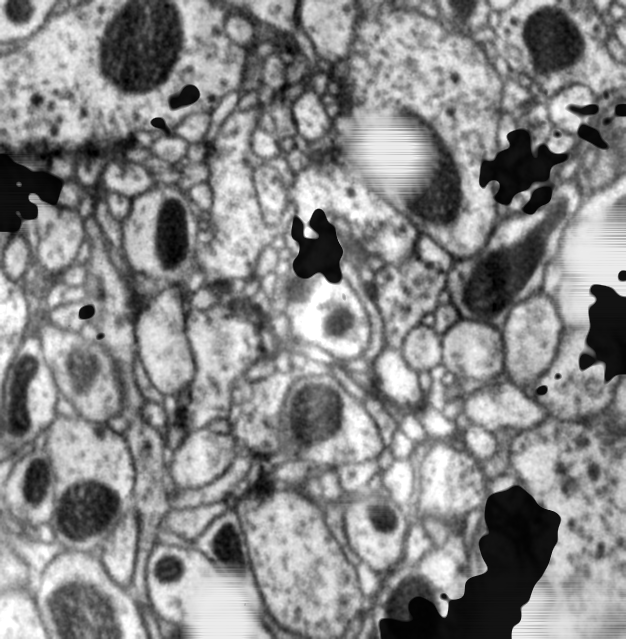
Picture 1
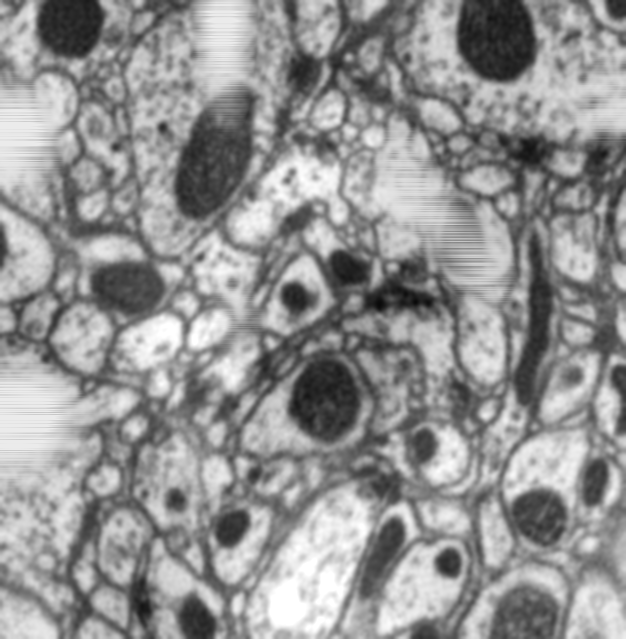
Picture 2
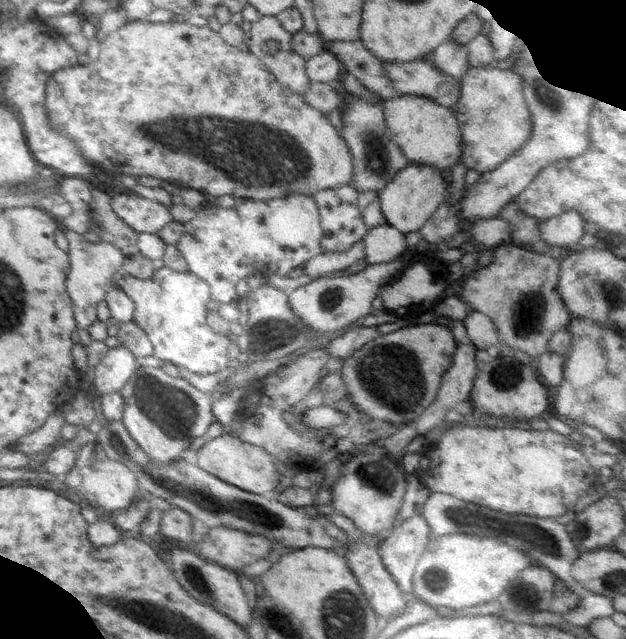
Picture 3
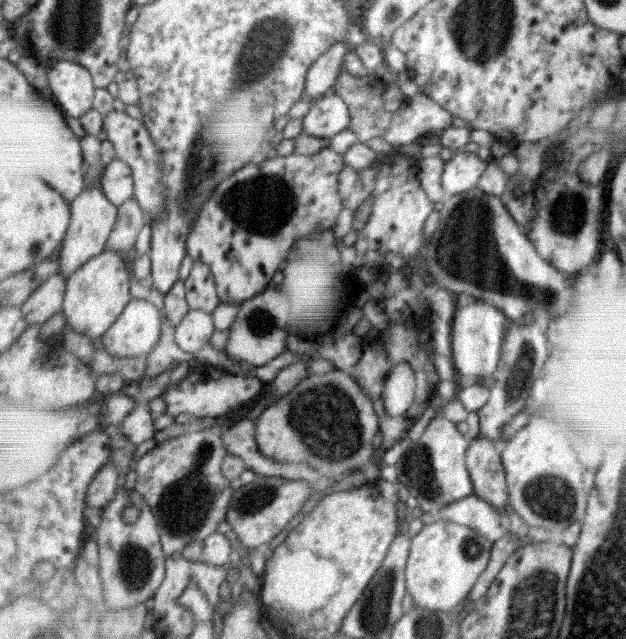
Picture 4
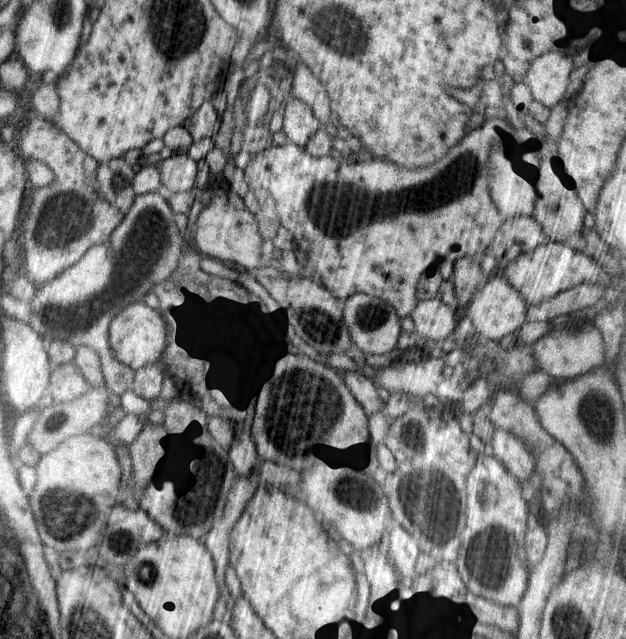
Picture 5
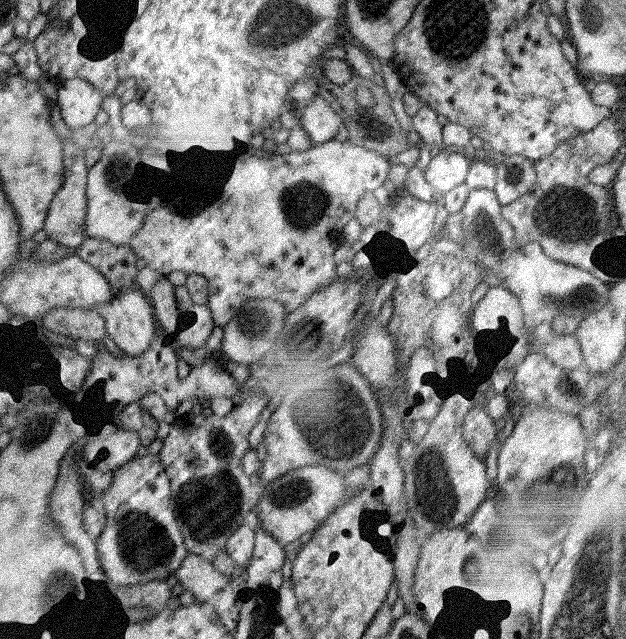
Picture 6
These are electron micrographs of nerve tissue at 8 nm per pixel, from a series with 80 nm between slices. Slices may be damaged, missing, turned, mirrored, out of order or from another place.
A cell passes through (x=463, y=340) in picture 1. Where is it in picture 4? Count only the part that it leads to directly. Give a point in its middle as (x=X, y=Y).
(x=135, y=331)

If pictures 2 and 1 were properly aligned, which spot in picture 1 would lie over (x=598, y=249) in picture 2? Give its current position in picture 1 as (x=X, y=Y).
(x=32, y=235)

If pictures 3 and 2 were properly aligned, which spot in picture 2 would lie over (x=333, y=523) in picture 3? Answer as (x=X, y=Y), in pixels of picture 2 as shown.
(x=485, y=447)

